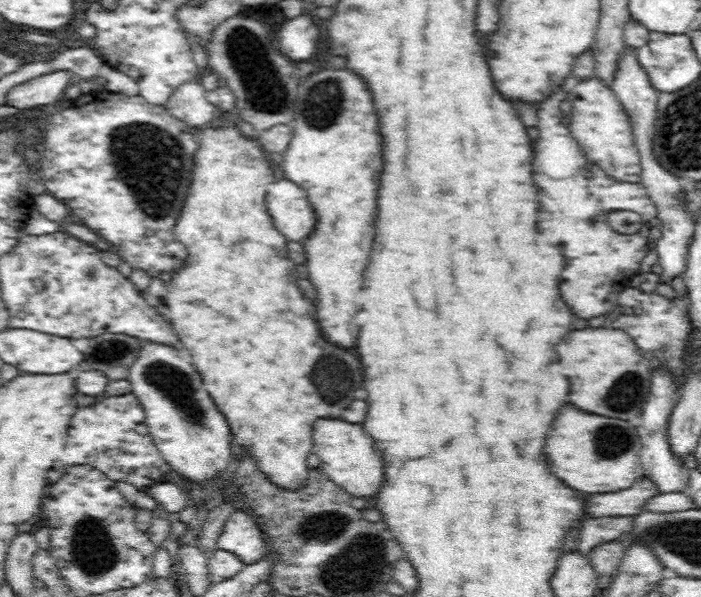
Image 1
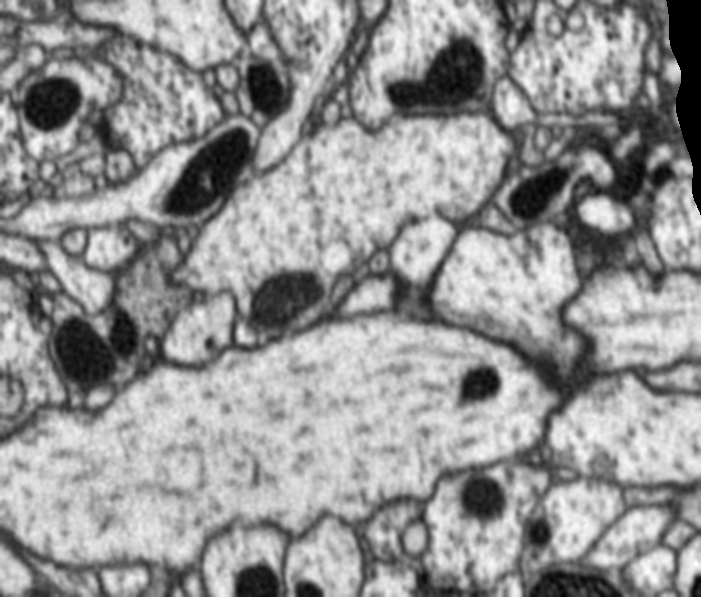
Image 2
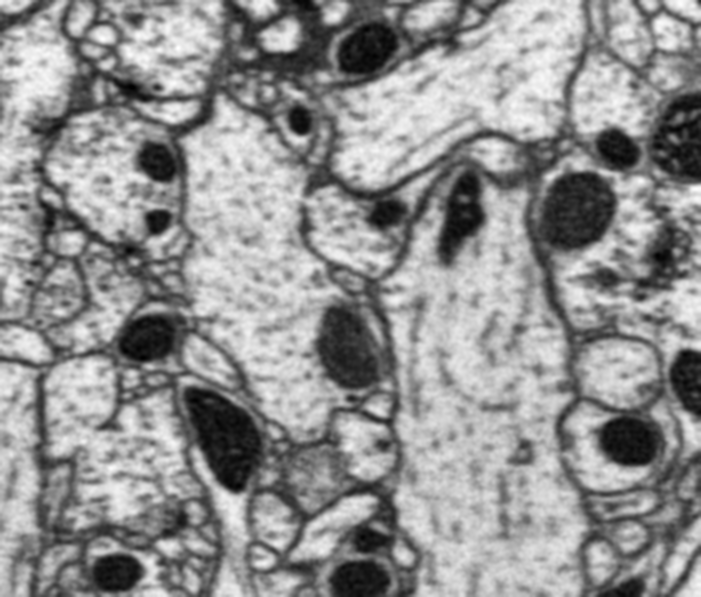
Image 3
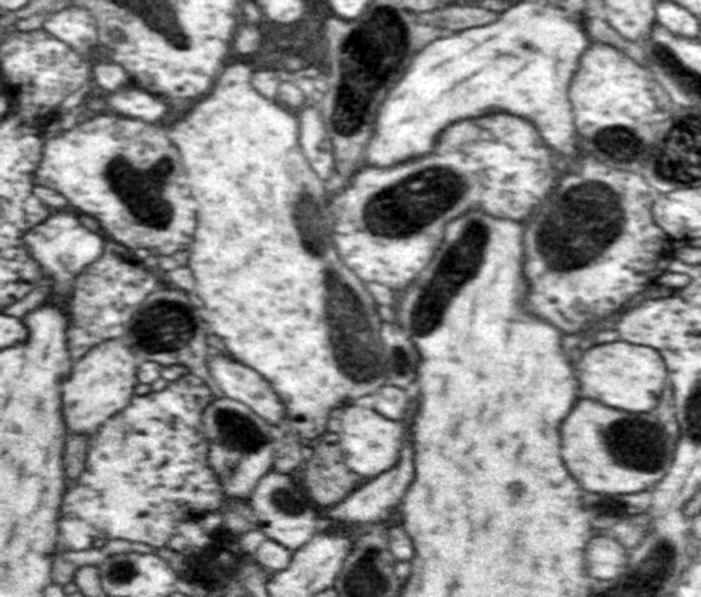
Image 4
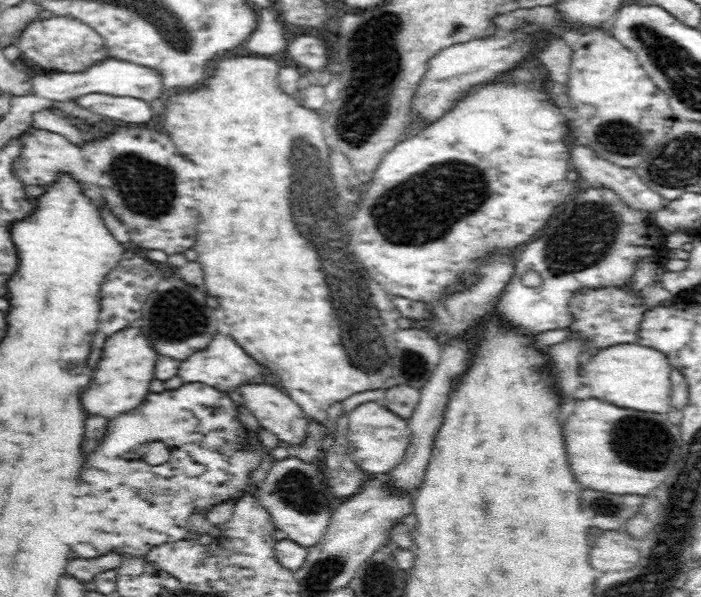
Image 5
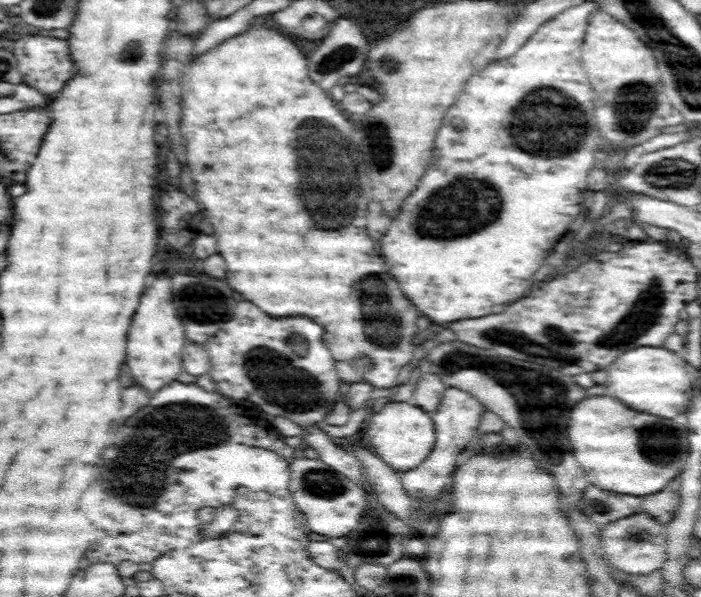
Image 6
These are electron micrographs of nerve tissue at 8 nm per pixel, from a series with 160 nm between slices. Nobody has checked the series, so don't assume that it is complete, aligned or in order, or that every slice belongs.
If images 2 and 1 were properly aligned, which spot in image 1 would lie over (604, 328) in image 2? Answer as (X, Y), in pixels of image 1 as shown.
(425, 54)

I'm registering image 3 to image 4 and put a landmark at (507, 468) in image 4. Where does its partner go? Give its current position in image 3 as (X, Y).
(509, 467)

